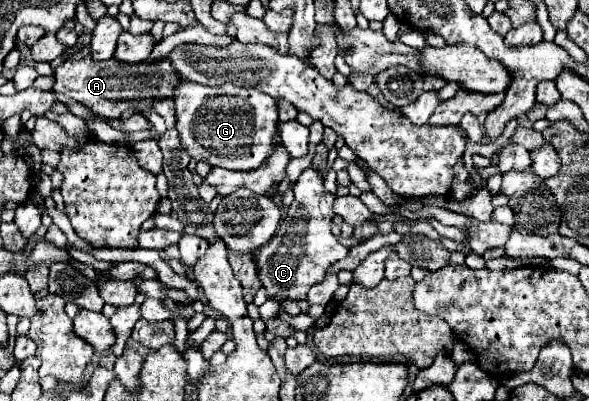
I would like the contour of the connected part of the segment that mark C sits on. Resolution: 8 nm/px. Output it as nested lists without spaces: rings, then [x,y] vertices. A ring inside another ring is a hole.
[[[311,167],[303,171],[295,183],[295,199],[285,211],[279,231],[273,239],[257,249],[255,261],[259,265],[259,279],[267,291],[269,299],[283,303],[285,299],[305,301],[313,285],[325,279],[327,269],[347,257],[347,247],[343,247],[337,237],[331,233],[333,223],[333,201],[335,197],[325,191],[323,179]]]

